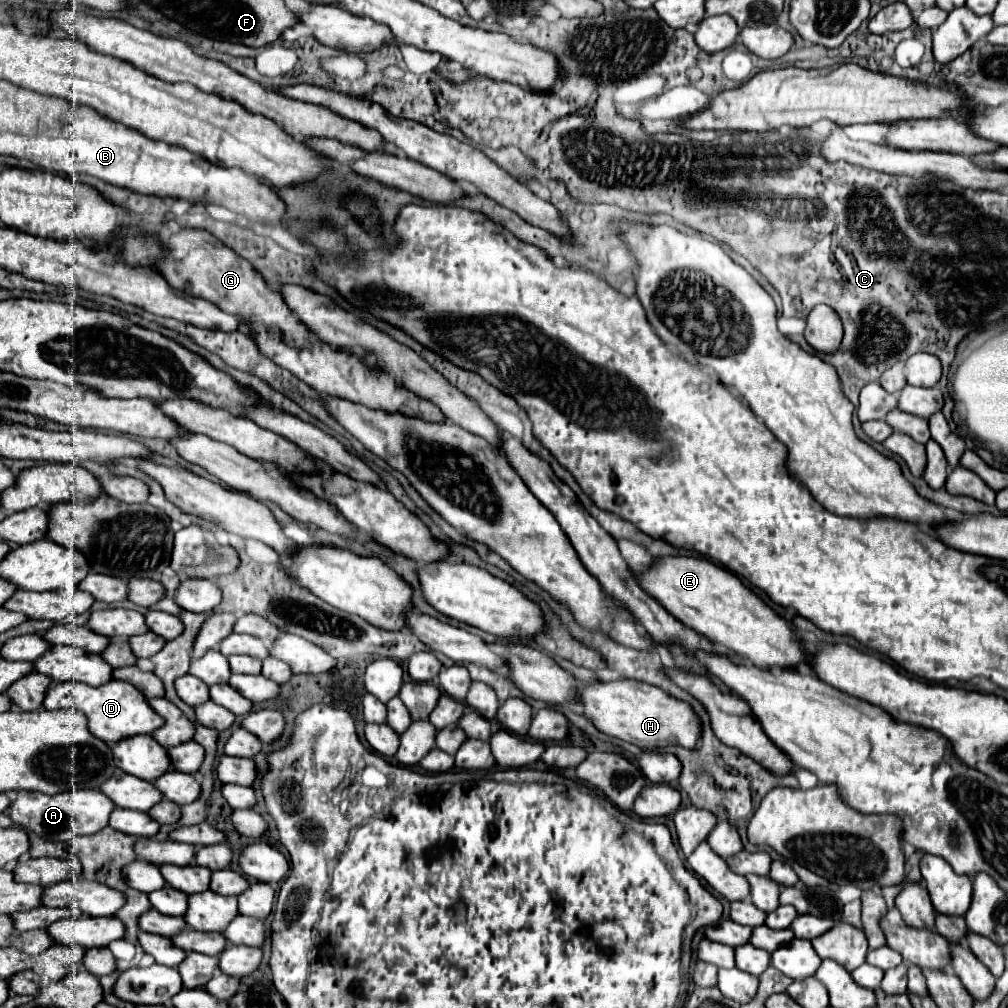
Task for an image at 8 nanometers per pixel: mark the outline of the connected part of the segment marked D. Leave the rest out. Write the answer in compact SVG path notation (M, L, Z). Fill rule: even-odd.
M112 679L110 683L102 687L90 687L82 683L52 683L48 689L46 709L76 709L82 711L88 717L88 727L90 733L96 735L98 739L104 739L104 743L118 743L124 737L140 735L140 733L154 733L164 725L164 719L150 707L144 695L136 691L130 683L116 681Z

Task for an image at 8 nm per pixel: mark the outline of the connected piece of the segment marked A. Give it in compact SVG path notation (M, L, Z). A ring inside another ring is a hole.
M96 789L66 791L58 795L20 791L10 807L10 819L48 841L70 841L78 835L94 835L96 831L102 831L108 825L112 811L114 803Z

